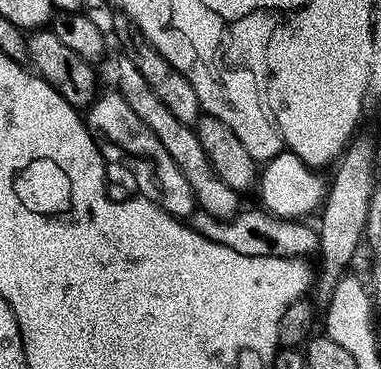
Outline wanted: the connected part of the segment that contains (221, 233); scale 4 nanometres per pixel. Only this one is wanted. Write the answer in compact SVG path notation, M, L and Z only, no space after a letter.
M257 208L257 210L239 211L230 220L216 219L202 209L186 218L187 227L220 245L226 245L238 254L248 257L292 257L306 258L308 254L314 255L321 249L321 235L319 231L304 225L303 221L285 219Z

